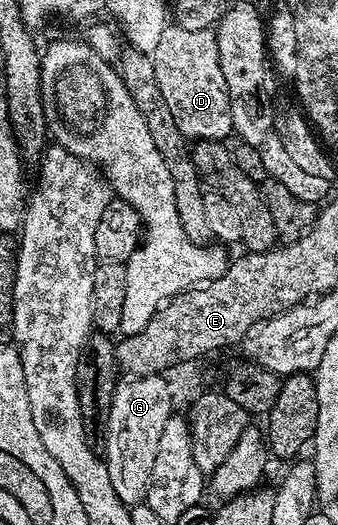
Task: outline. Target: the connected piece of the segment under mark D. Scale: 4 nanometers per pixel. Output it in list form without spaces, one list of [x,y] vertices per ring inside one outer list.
[[[168,24],[164,32],[160,32],[152,59],[161,95],[187,140],[221,142],[231,137],[234,129],[232,108],[228,84],[224,84],[224,72],[220,69],[218,39],[213,29],[188,32],[188,28]]]

